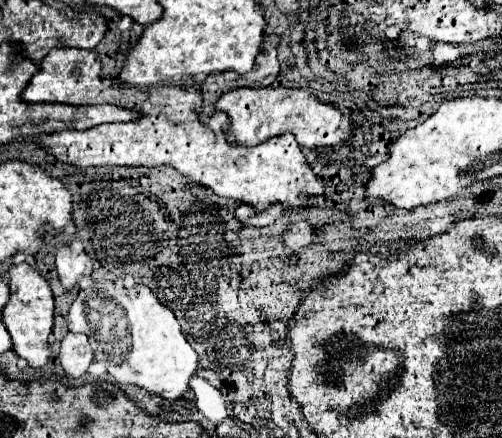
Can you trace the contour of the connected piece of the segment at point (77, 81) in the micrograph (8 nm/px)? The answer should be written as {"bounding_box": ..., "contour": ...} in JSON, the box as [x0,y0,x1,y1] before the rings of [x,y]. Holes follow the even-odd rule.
{"bounding_box":[22,48,124,106],"contour":[[[54,48],[48,52],[48,56],[42,60],[40,72],[32,76],[30,84],[22,92],[24,100],[28,102],[62,102],[62,104],[120,104],[122,106],[122,96],[124,88],[120,86],[104,86],[100,80],[102,74],[102,62],[96,50],[80,50],[80,48]],[[78,58],[84,58],[86,68],[76,70],[74,62]]]}

